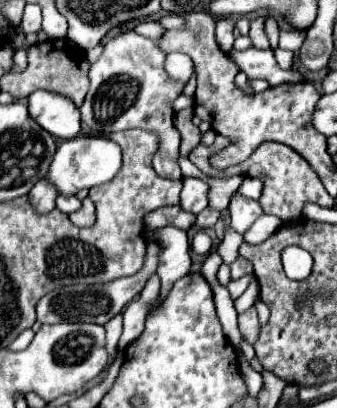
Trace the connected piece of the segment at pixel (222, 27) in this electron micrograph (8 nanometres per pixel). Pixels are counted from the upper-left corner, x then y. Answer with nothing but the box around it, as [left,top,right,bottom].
[215,18,235,52]

